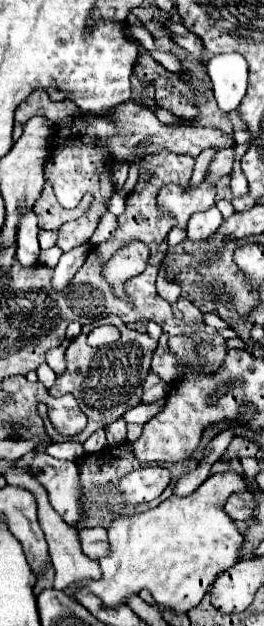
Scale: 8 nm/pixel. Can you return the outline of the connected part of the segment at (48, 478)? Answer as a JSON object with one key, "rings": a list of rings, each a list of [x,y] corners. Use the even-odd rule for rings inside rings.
{"rings":[[[35,453],[35,459],[29,467],[35,477],[43,477],[43,487],[49,493],[53,509],[63,517],[65,523],[75,525],[81,513],[79,507],[79,469],[73,461],[61,461],[47,453]]]}

